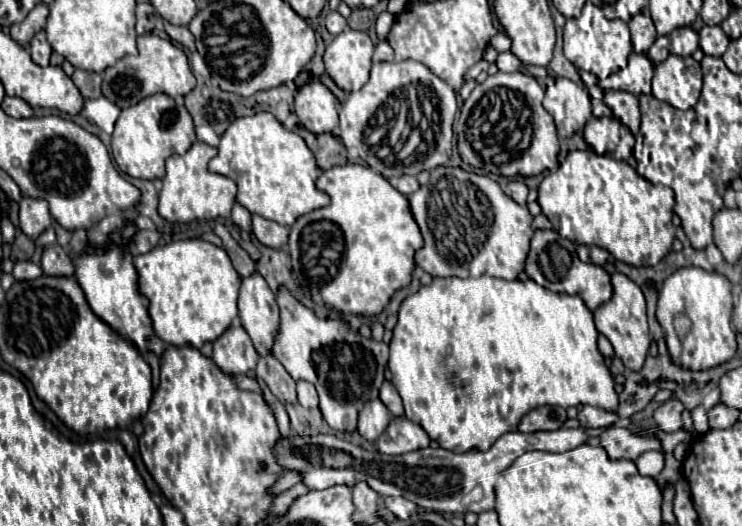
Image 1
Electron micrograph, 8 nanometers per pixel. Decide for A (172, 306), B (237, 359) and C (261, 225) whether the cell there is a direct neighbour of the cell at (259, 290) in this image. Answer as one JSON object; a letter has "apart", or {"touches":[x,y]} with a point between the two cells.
{"A":{"touches":[237,298]},"B":{"touches":[249,337]},"C":"apart"}

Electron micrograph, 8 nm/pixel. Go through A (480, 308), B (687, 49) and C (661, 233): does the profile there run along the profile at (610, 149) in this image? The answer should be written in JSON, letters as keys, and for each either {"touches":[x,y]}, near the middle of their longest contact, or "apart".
{"A":"apart","B":"apart","C":{"touches":[605,155]}}

